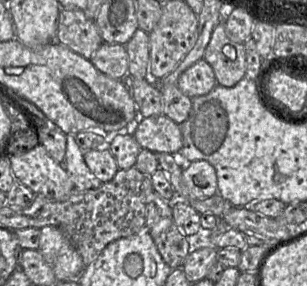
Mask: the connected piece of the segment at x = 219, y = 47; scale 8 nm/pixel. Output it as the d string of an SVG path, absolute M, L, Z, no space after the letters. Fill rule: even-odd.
M220 20L212 31L203 58L211 66L218 85L233 87L245 76L244 45L227 37L225 20Z

